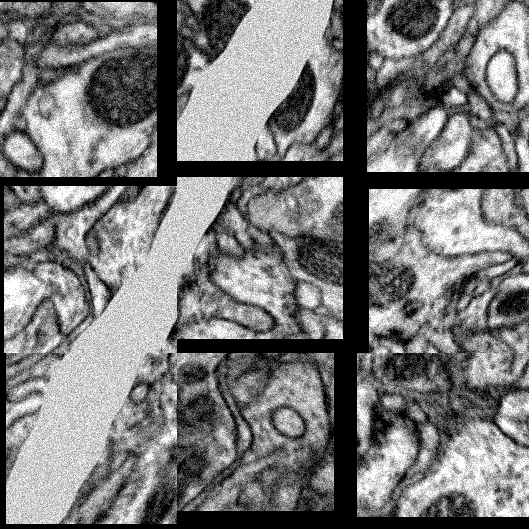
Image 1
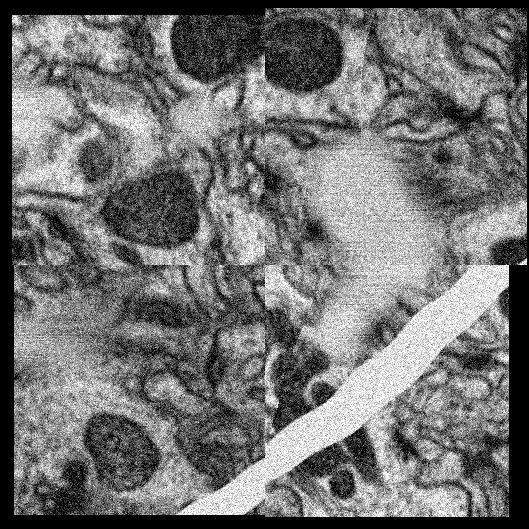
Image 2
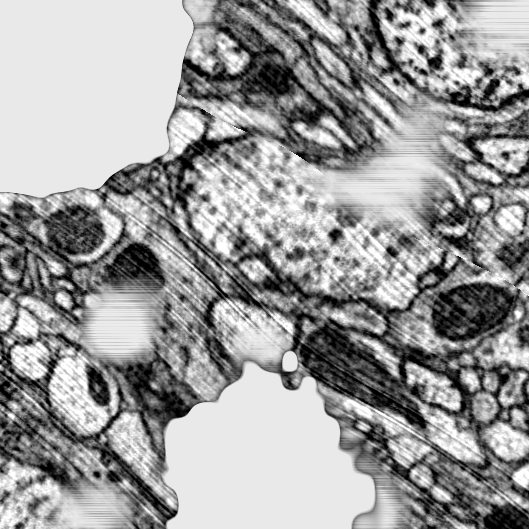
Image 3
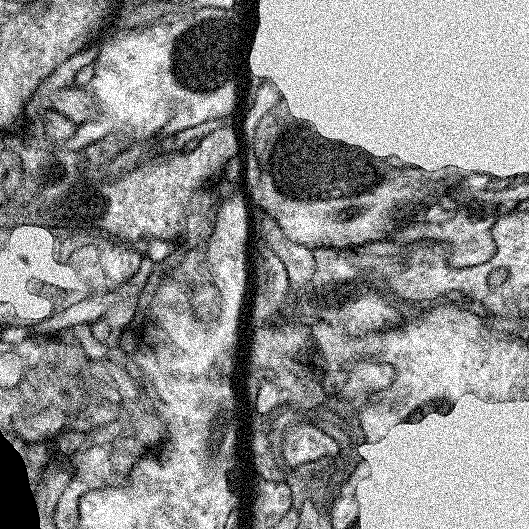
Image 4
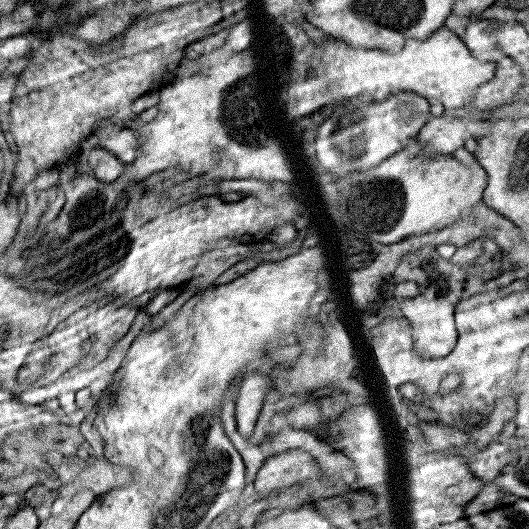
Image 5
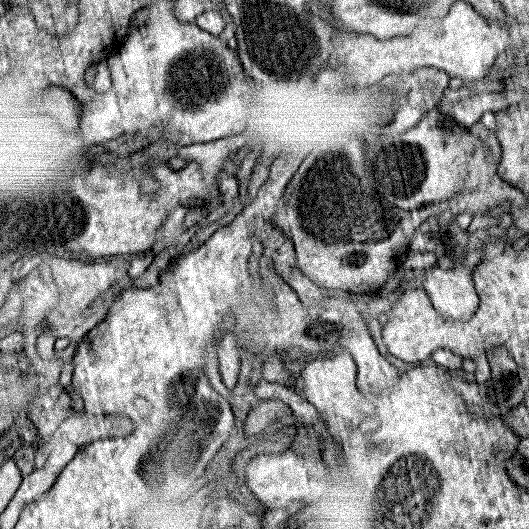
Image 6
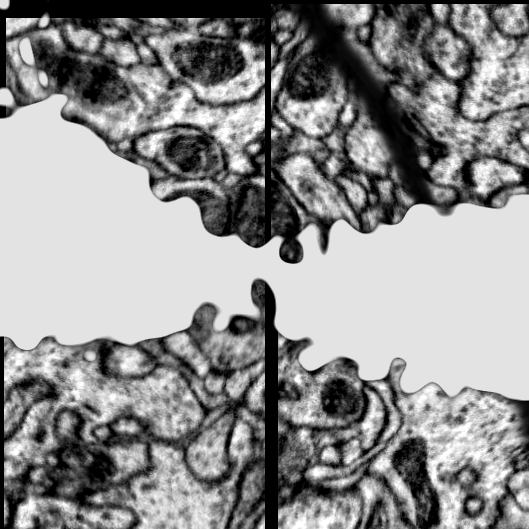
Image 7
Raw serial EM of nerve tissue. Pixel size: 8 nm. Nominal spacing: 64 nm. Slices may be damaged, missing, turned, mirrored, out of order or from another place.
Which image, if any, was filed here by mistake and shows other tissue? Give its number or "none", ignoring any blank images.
3

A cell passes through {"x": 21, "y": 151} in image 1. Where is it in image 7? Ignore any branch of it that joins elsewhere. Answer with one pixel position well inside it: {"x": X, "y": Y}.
{"x": 489, "y": 173}

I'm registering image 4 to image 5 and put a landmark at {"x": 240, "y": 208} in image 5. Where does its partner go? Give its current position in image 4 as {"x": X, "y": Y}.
{"x": 197, "y": 154}

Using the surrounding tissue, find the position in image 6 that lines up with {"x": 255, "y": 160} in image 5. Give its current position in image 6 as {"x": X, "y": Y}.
{"x": 197, "y": 125}

